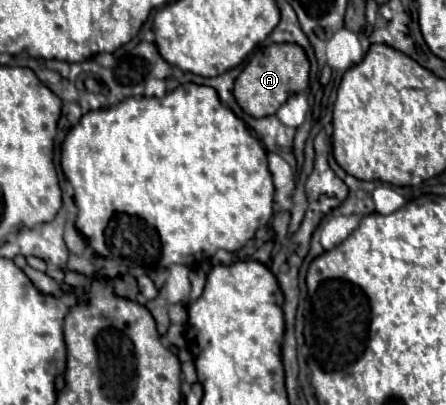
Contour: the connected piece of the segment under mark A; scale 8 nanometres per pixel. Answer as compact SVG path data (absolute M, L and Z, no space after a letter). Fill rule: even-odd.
M268 44L254 52L242 74L236 78L234 98L238 106L254 118L272 116L284 104L284 100L288 100L288 96L306 90L308 72L310 62L298 44Z

